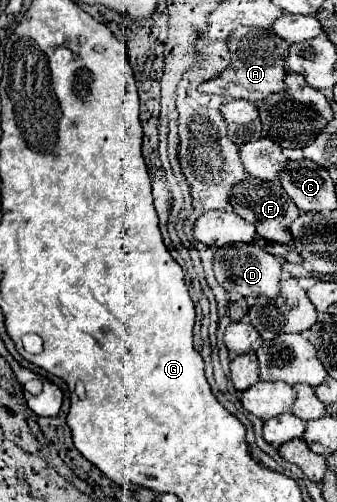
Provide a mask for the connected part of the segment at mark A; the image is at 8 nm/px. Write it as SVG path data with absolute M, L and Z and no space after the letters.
M241 26L229 36L229 50L231 50L231 66L219 74L217 78L211 78L199 86L199 92L203 94L219 94L225 100L229 98L243 98L251 102L261 102L269 94L285 94L285 58L289 56L289 44L279 38L271 28L247 28Z

